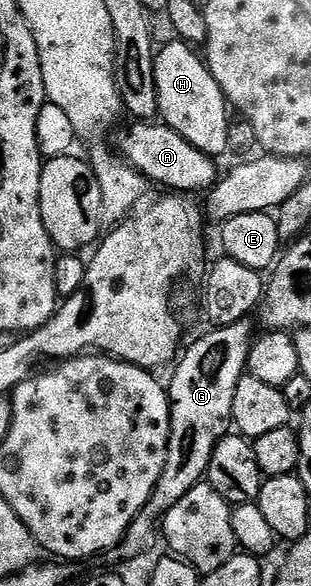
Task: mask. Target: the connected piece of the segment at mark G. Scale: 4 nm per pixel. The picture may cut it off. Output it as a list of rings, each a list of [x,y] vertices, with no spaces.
[[[244,317],[233,324],[212,328],[210,329],[212,331],[202,335],[189,347],[187,345],[181,353],[179,360],[173,367],[173,370],[175,369],[174,374],[167,385],[168,403],[171,405],[171,424],[166,462],[163,464],[162,474],[159,475],[159,480],[146,502],[146,506],[135,516],[134,522],[128,527],[127,534],[110,550],[93,556],[88,562],[89,567],[94,567],[92,569],[112,570],[115,569],[112,568],[114,566],[136,560],[152,551],[156,544],[159,545],[160,521],[165,513],[169,512],[179,499],[184,498],[194,485],[201,483],[201,480],[205,477],[214,446],[221,438],[229,435],[232,428],[234,390],[237,389],[238,382],[246,374],[249,350],[256,332],[251,324],[252,322],[251,319]]]

